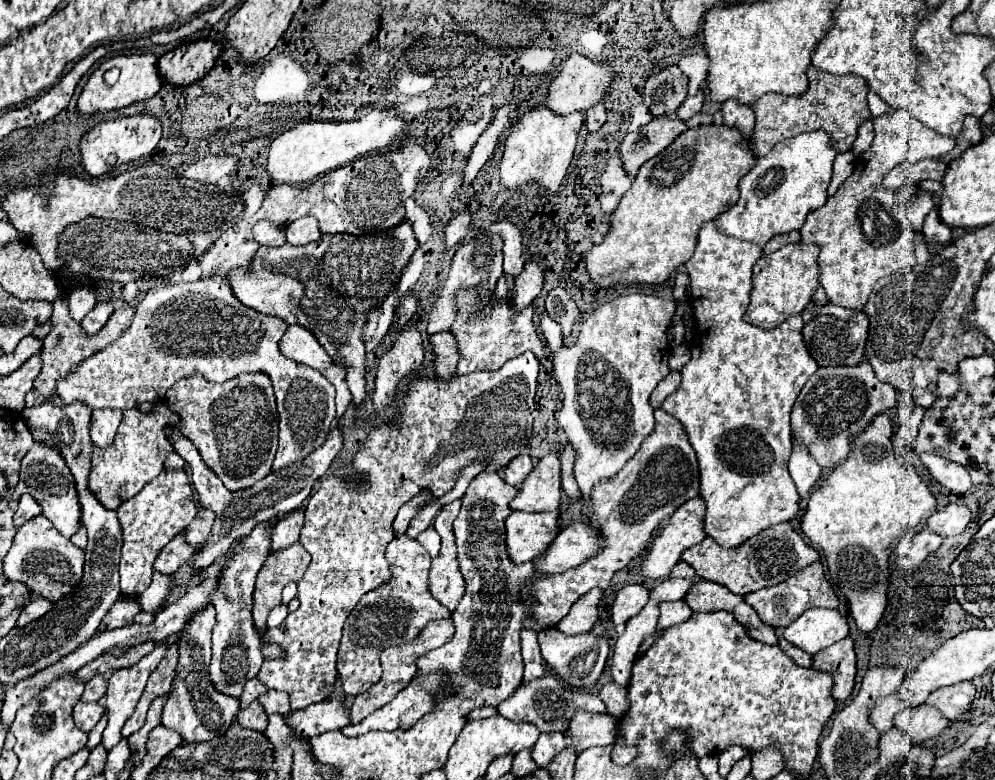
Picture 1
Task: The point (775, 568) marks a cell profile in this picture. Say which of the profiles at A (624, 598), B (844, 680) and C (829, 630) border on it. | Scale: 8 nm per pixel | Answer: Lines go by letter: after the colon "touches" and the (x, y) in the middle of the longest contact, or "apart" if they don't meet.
A: apart
B: apart
C: apart

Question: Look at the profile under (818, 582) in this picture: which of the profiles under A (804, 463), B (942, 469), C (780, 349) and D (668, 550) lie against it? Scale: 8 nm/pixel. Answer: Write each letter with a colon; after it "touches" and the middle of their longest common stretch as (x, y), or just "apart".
A: apart
B: apart
C: apart
D: apart

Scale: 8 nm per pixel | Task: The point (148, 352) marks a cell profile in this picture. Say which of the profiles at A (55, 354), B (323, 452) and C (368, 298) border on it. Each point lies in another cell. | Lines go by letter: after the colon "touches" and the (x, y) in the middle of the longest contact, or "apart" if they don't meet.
A: touches (95, 353)
B: touches (306, 455)
C: touches (256, 309)

